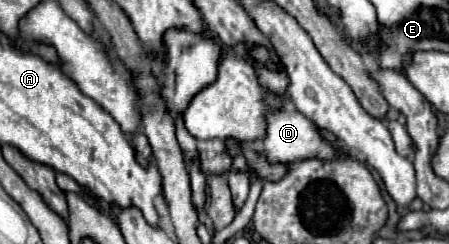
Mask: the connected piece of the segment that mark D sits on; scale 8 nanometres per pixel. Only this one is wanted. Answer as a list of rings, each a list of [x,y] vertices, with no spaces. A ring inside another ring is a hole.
[[[285,104],[283,108],[271,110],[265,114],[267,120],[267,132],[263,142],[263,156],[269,164],[289,164],[295,160],[303,160],[303,158],[333,158],[337,156],[335,148],[331,144],[327,144],[319,134],[317,134],[317,126],[307,120],[301,112],[295,110],[293,104]]]

